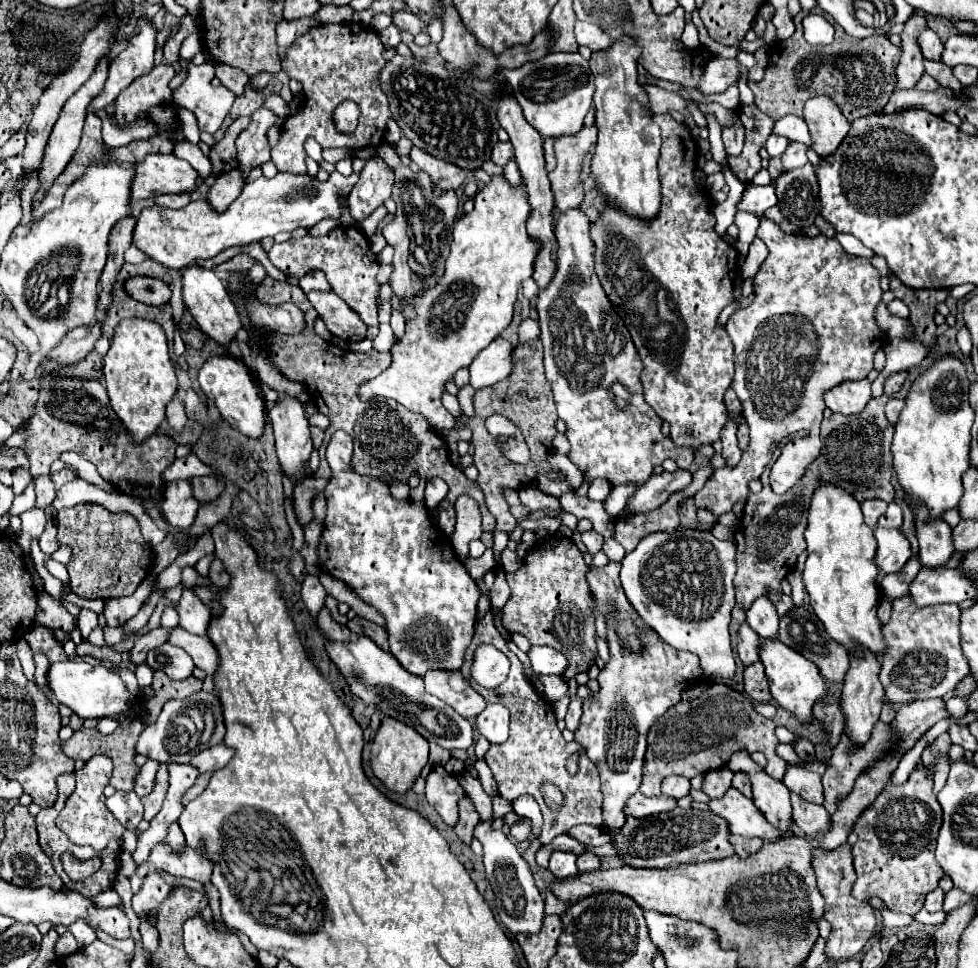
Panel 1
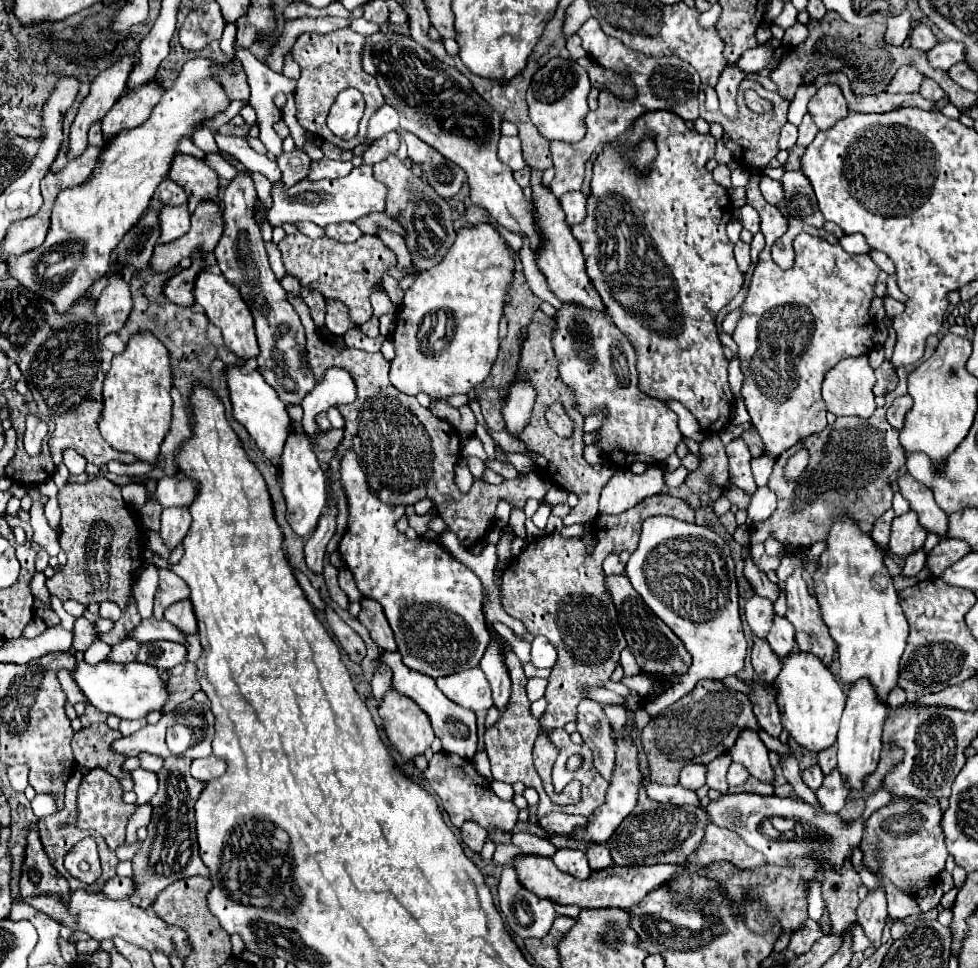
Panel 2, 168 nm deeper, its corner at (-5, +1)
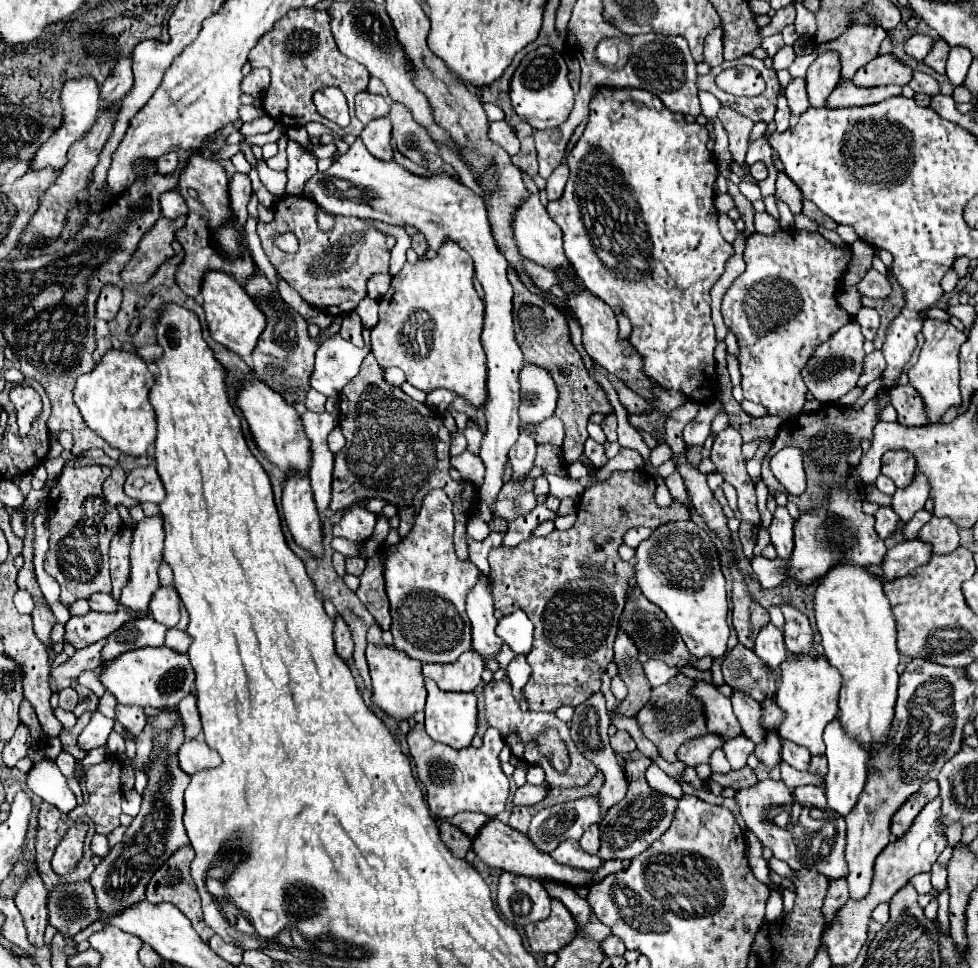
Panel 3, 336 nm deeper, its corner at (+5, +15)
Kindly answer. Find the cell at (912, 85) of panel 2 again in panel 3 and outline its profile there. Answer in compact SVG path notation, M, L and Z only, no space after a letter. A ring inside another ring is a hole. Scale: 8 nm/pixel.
M883 54L877 60L869 62L865 68L861 68L861 72L853 76L853 84L863 88L875 88L875 86L887 86L887 84L905 86L911 82L911 76L913 72L909 66L901 64L889 54Z

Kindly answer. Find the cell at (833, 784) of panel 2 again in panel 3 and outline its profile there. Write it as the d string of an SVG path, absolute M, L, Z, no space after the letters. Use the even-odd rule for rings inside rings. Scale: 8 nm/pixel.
M781 762L779 764L781 770L781 782L785 782L787 786L803 786L803 784L821 784L823 786L823 778L811 774L811 772L799 772L795 768L789 768L789 764Z

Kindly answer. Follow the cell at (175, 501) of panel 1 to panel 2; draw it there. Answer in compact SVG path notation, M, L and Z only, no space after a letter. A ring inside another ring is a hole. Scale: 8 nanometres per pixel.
M165 508L161 514L161 536L163 542L173 550L179 540L185 538L191 526L191 514L187 508Z

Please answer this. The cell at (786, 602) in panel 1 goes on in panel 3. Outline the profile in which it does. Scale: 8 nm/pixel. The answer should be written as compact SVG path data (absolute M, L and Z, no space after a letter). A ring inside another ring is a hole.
M727 426L723 432L717 434L713 448L711 448L711 462L715 464L717 472L723 476L725 482L729 482L735 490L737 490L737 498L739 498L739 510L741 510L741 528L739 528L739 538L745 550L747 558L753 558L753 548L755 548L755 538L757 538L757 524L759 524L759 512L757 512L757 498L755 498L755 486L747 474L745 468L745 456L741 454L741 436L735 428Z

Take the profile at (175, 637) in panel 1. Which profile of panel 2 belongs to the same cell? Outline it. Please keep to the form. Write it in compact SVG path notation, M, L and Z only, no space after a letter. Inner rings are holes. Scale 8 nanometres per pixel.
M143 620L133 632L131 638L139 640L139 642L153 642L153 640L171 640L171 642L179 642L179 644L187 644L187 634L177 630L177 626L173 626L167 620Z

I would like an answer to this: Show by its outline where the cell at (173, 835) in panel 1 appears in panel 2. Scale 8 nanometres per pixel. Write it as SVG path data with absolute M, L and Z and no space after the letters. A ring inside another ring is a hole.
M169 756L165 758L163 770L157 774L159 790L151 798L153 816L147 826L149 834L143 840L139 854L133 858L133 880L137 884L135 896L139 898L139 906L143 908L153 904L157 894L177 880L189 876L209 876L207 866L199 858L197 836L195 836L195 814L193 814L193 806L203 790L203 784L191 778L189 764L191 758Z

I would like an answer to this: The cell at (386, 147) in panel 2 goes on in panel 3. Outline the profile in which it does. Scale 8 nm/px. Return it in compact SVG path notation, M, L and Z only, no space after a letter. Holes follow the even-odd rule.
M365 90L355 96L355 110L357 110L357 118L363 124L367 124L369 120L373 120L373 116L389 114L389 100L385 100L383 96L377 96L377 94L369 94Z

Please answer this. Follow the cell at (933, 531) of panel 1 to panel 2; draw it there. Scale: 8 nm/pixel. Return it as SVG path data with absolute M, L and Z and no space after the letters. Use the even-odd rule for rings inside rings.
M909 474L901 476L899 488L901 488L903 498L911 504L911 510L919 516L919 524L925 528L925 532L935 534L941 540L945 540L949 518L937 506L935 498L933 498L933 492L927 486L923 486L921 482L915 482Z

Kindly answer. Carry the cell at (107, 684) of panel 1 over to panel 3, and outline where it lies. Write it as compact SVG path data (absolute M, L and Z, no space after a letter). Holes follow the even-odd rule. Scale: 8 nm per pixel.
M167 646L139 648L121 654L113 664L107 664L99 672L101 684L119 700L119 704L137 706L177 706L195 688L195 670L187 654L175 652Z

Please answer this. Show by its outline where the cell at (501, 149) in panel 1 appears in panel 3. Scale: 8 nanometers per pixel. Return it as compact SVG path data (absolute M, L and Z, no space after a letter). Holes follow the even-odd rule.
M505 120L491 124L491 128L489 128L489 138L491 138L493 142L497 142L509 156L513 156L513 154L519 152L519 140L517 140L513 128L511 128Z

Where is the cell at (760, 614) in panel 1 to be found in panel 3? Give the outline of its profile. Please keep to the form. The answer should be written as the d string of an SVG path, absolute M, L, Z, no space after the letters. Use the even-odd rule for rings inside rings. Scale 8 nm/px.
M767 624L763 632L757 636L753 652L765 662L769 670L777 670L779 664L787 658L785 644L783 644L783 632L777 630L773 624Z

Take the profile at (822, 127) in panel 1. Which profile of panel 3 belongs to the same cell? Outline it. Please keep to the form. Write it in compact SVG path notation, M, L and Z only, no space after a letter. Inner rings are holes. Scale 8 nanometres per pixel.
M827 50L821 56L817 56L817 60L807 68L805 80L811 106L825 106L827 96L839 82L839 72L841 72L841 60L839 54L833 50Z

